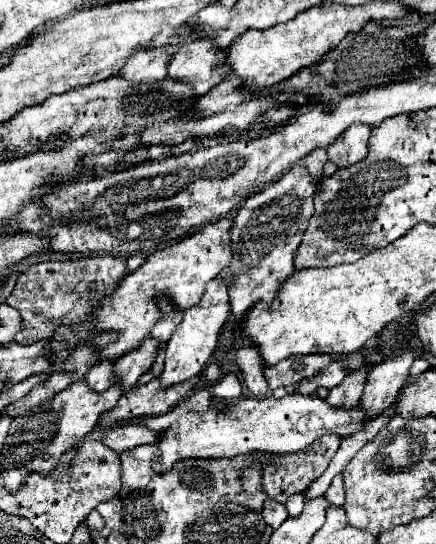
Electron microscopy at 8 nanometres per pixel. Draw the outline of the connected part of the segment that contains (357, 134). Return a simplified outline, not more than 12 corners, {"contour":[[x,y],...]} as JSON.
{"contour":[[349,126],[327,156],[339,168],[367,156],[371,126]]}

